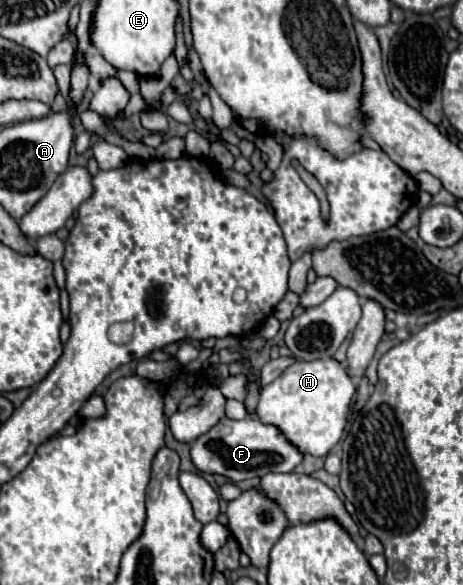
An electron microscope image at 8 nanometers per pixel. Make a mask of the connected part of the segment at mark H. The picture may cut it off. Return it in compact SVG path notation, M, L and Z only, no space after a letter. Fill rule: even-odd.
M335 358L295 362L277 380L261 390L257 414L261 422L275 424L301 452L327 456L329 450L341 440L341 434L347 426L355 390L357 388L347 368Z

